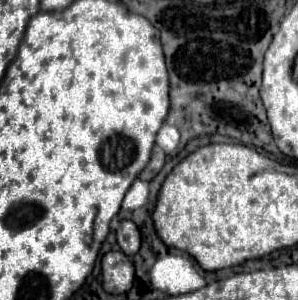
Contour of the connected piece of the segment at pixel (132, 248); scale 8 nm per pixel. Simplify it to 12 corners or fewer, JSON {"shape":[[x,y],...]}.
{"shape":[[121,221],[117,243],[125,255],[141,247],[141,233],[133,221]]}

